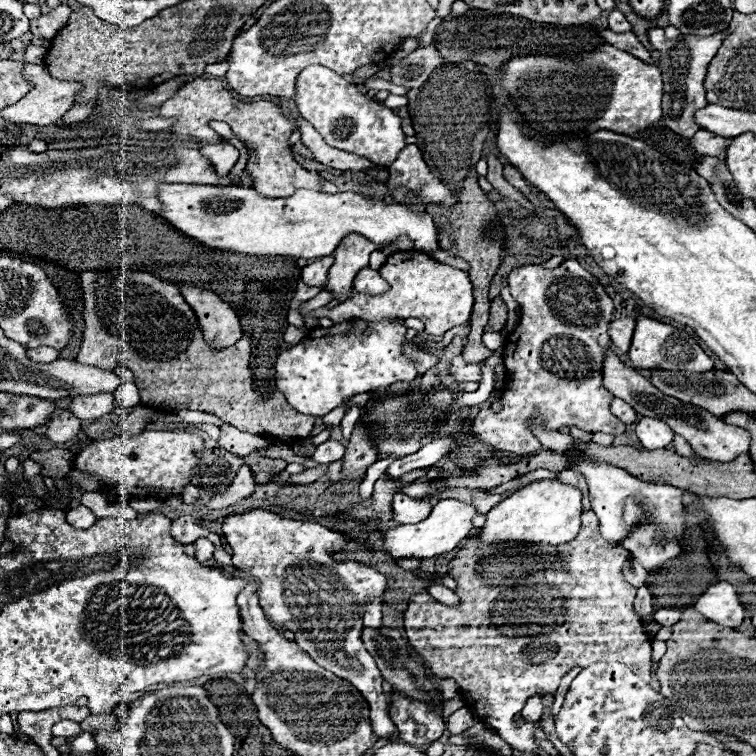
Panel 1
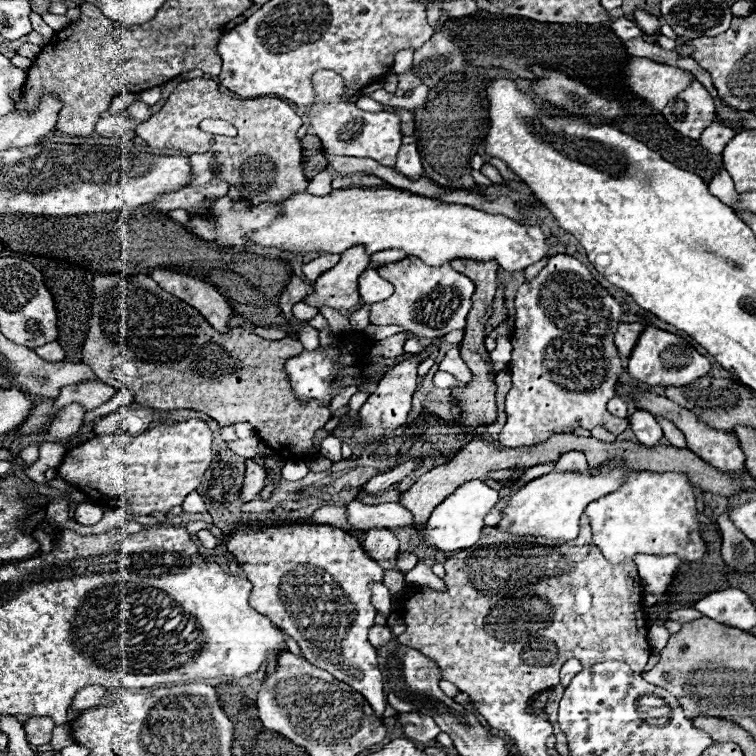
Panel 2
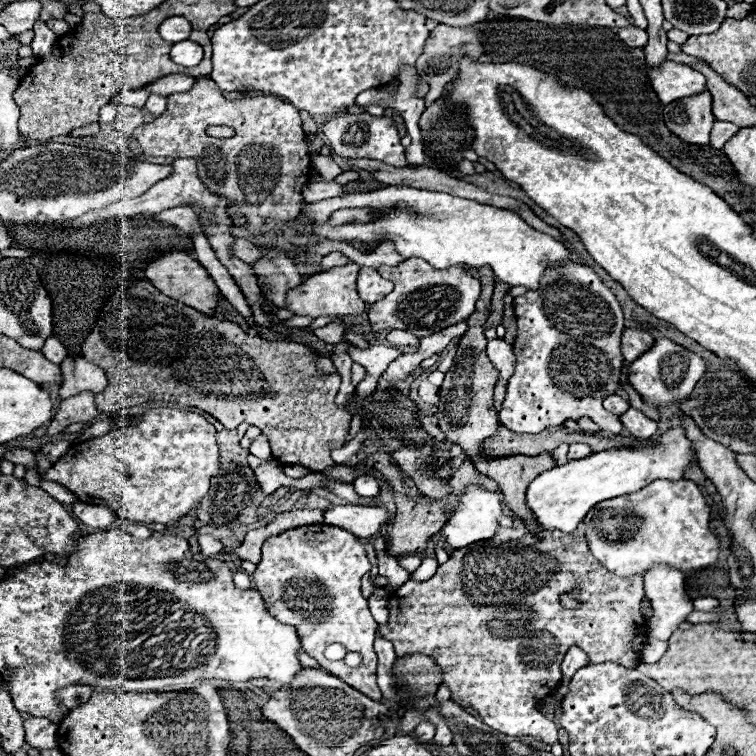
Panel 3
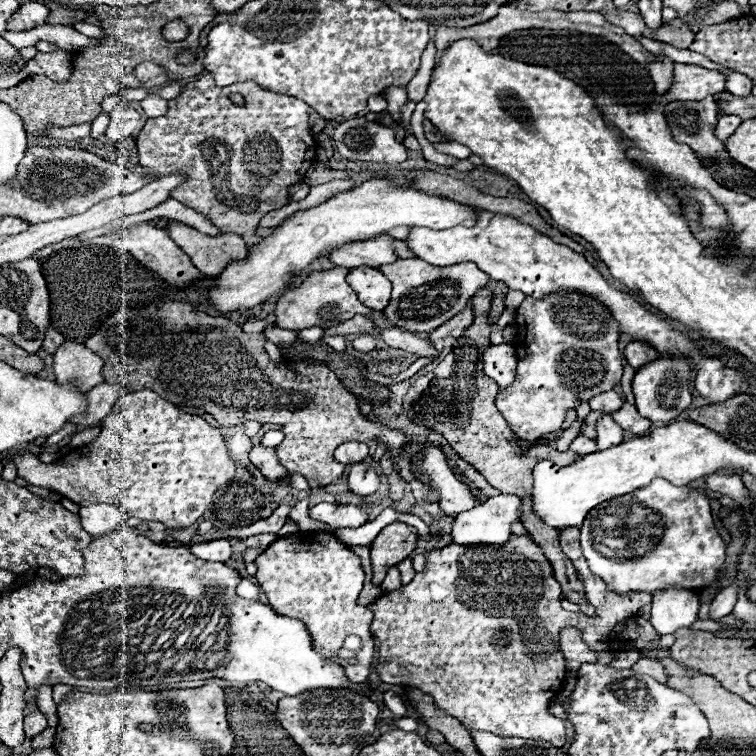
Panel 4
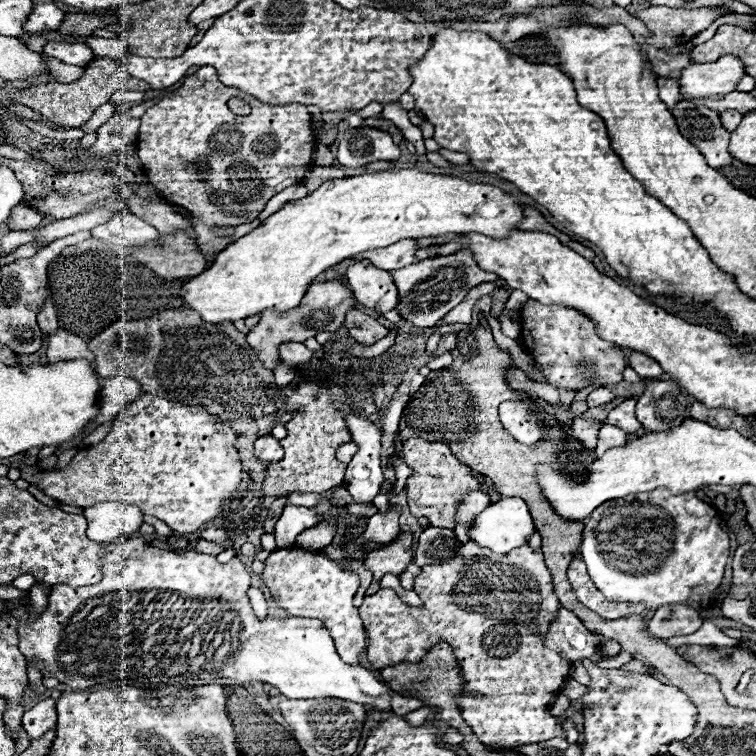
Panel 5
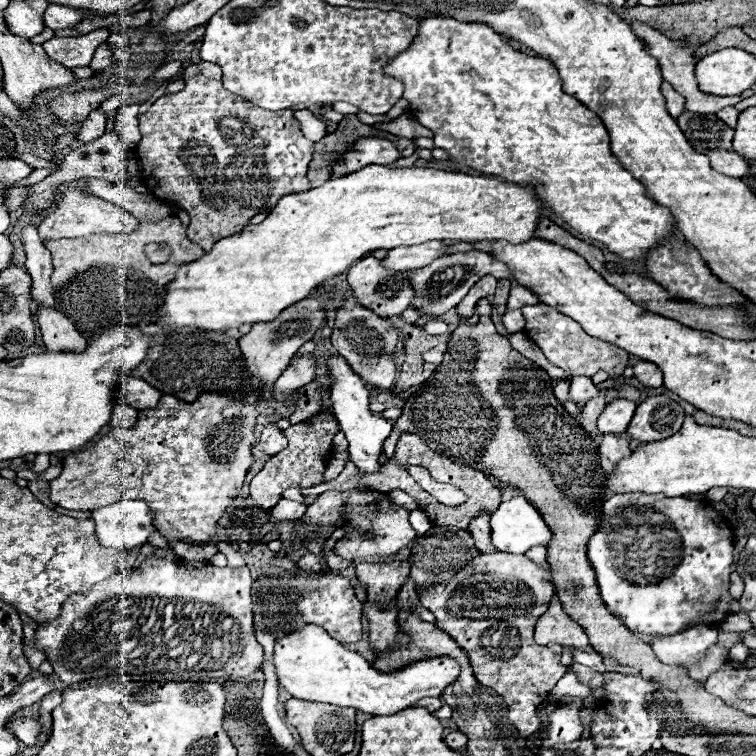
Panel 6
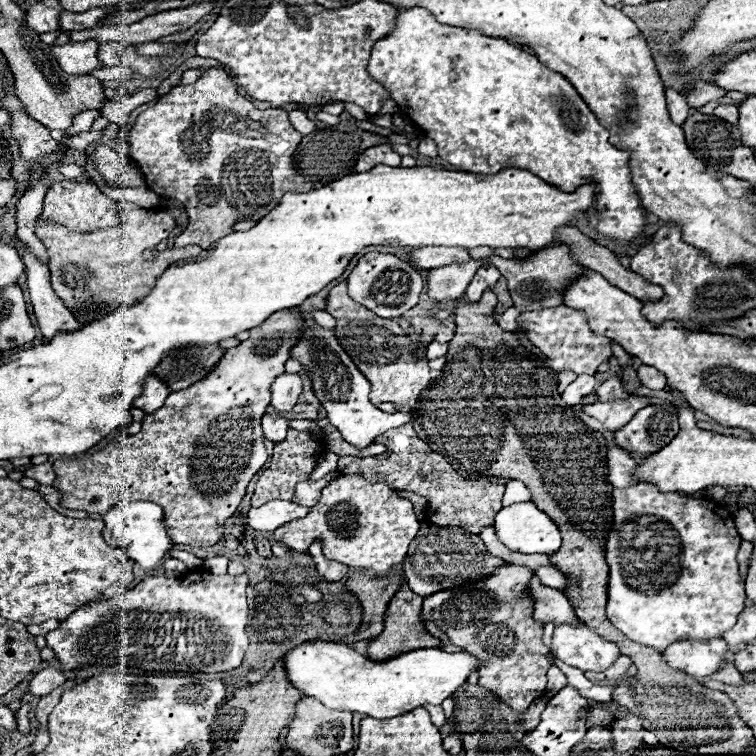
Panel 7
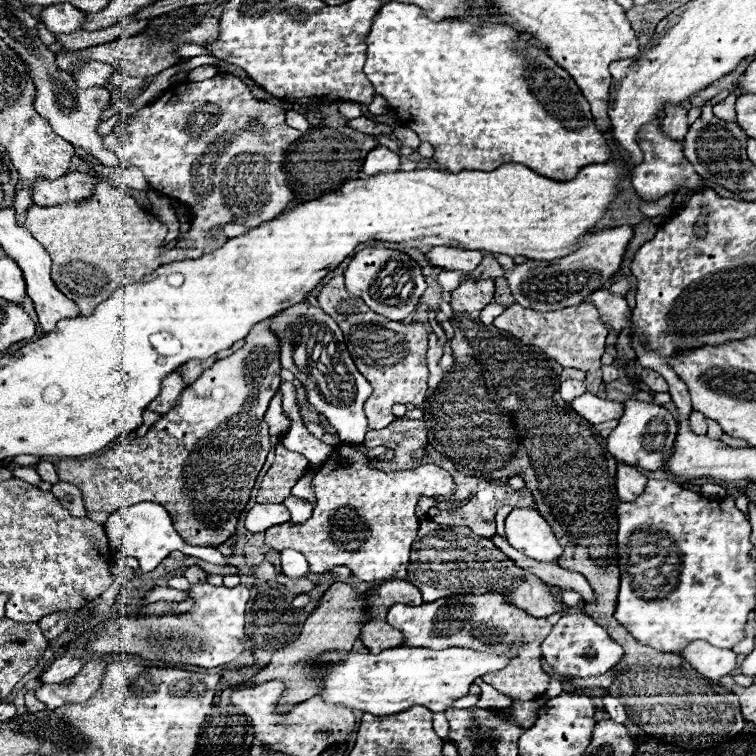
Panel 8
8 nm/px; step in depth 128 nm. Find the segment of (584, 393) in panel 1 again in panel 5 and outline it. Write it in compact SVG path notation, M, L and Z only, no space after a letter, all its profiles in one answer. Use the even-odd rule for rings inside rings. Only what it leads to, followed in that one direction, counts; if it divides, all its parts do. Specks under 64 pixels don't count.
M528 300L520 310L520 326L520 342L548 384L578 392L592 384L610 386L622 380L622 372L626 368L622 348L614 342L602 340L596 332L596 322L586 314L568 306L546 306L536 300ZM542 398L506 400L500 404L500 420L518 442L534 444L558 422L556 408L558 404L550 404ZM602 424L598 430L598 446L596 446L596 456L604 454L610 448L624 446L626 444L626 432L618 430L612 424Z

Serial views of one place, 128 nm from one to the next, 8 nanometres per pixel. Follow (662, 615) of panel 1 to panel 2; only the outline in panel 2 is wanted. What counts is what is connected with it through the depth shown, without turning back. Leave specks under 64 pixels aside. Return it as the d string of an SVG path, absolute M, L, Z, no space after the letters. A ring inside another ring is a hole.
M678 608L678 610L668 612L668 614L666 614L666 618L668 618L668 620L676 620L676 622L684 624L684 622L688 622L688 620L696 620L696 618L700 618L700 614L696 614L696 610L694 610L694 608Z

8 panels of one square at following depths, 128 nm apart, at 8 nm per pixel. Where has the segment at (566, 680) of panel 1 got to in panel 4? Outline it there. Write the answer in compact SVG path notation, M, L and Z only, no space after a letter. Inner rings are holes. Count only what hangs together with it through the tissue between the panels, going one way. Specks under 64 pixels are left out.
M564 628L560 634L560 648L566 658L566 670L570 676L576 674L576 670L584 662L596 662L596 654L588 650L588 646L582 642L580 632L576 628Z

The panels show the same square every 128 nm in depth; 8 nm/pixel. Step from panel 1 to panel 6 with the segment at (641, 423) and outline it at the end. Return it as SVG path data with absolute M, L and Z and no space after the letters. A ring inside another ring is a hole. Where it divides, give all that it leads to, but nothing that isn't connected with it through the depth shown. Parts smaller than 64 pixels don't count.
M614 400L600 414L598 430L600 432L612 432L612 434L626 432L628 424L634 416L634 410L636 410L636 402L632 402L632 400Z

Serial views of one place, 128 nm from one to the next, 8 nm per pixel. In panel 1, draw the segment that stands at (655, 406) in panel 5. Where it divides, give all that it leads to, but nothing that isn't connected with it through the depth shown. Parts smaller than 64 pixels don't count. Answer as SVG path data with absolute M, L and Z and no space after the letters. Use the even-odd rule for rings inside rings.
M648 316L636 318L634 338L630 346L630 360L636 368L666 368L666 370L690 370L690 372L708 372L714 368L714 360L700 348L700 344L684 330L678 330L670 324L658 322Z

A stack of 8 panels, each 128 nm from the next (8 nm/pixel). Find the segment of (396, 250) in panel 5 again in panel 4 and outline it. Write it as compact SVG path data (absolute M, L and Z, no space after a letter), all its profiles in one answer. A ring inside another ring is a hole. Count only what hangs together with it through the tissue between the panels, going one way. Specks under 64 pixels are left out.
M380 236L376 240L340 246L328 258L330 262L342 268L358 268L358 266L378 268L382 264L392 264L396 260L396 254L392 248L392 238Z

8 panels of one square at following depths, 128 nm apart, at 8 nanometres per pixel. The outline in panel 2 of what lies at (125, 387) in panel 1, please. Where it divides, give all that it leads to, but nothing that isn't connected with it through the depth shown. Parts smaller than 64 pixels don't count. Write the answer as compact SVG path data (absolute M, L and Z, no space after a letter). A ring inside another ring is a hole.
M120 390L108 404L104 404L104 406L100 406L100 408L88 412L86 418L84 418L84 422L92 422L92 420L98 418L98 416L114 414L114 412L118 412L120 408L124 408L124 406L128 406L128 404L132 404L132 402L134 402L134 394L132 394L132 390Z

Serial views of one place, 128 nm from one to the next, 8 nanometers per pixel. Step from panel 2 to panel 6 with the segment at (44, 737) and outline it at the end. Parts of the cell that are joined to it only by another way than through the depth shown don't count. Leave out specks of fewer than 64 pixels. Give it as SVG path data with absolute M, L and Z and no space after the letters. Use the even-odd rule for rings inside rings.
M24 716L24 718L18 718L12 722L12 728L14 736L24 742L26 746L34 746L38 742L38 734L42 732L42 722L40 722L40 716Z

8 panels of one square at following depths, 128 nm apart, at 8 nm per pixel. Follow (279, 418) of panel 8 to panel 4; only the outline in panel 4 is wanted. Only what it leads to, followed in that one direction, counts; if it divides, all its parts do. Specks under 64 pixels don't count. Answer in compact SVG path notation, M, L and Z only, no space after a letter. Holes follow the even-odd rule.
M254 446L250 450L250 460L270 482L280 482L288 474L288 470L278 462L278 458L274 454L274 448Z

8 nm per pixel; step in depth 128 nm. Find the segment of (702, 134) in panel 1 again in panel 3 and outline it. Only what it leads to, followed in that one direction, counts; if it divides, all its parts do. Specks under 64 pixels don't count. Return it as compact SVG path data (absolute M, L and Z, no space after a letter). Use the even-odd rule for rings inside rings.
M716 120L710 132L710 146L712 148L722 148L734 134L738 132L738 126L732 122L720 122Z

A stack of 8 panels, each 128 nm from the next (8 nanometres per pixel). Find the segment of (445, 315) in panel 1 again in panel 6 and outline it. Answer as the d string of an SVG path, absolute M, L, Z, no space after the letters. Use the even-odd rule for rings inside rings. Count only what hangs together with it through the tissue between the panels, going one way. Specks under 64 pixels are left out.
M480 250L456 252L456 254L450 254L450 256L436 258L428 266L408 272L408 280L410 280L412 288L414 288L414 300L410 304L414 308L418 308L422 314L430 316L430 318L442 316L450 308L454 308L466 296L466 290L470 290L486 274L490 274L494 278L500 278L500 276L512 278L508 268L502 262L494 262L492 256L488 256L486 252L480 252Z

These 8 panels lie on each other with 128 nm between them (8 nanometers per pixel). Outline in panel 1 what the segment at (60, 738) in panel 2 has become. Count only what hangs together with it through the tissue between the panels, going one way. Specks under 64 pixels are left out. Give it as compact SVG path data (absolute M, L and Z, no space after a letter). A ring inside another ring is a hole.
M62 720L62 722L58 722L56 726L54 726L54 736L68 736L68 738L74 738L76 734L80 734L82 732L82 728L80 728L80 724L76 724L76 722L72 722L72 720Z

